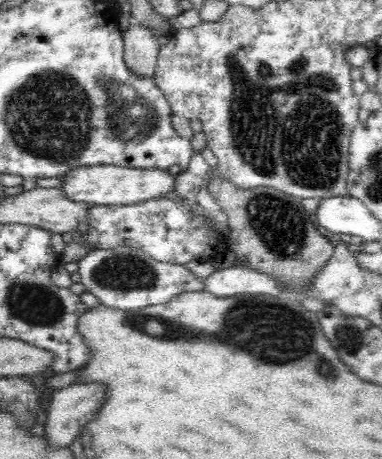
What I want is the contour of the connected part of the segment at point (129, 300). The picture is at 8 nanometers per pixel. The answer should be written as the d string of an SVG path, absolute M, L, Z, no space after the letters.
M128 246L89 250L75 262L83 292L95 296L100 304L120 310L162 304L177 294L203 290L200 278L187 271L184 265L156 262L142 250Z

